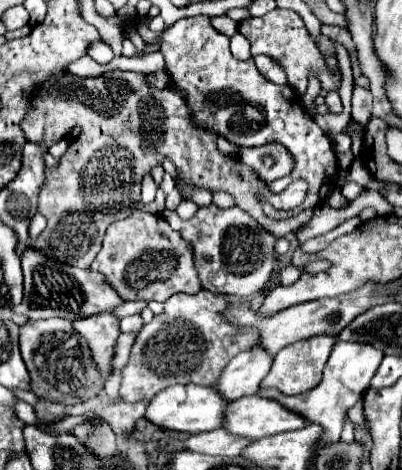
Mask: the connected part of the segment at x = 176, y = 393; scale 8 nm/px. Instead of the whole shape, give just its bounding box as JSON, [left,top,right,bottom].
[145,385,229,433]

